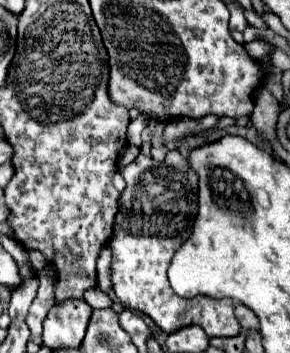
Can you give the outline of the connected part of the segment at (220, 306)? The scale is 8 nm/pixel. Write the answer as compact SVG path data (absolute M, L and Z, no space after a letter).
M140 153L132 163L120 167L126 189L120 197L120 207L110 237L112 247L112 287L124 307L140 311L154 319L166 331L178 331L188 325L198 325L208 337L234 337L240 333L240 323L234 317L232 299L178 297L166 277L176 249L188 239L192 221L196 217L196 173L182 157L182 169L158 169L156 161Z

